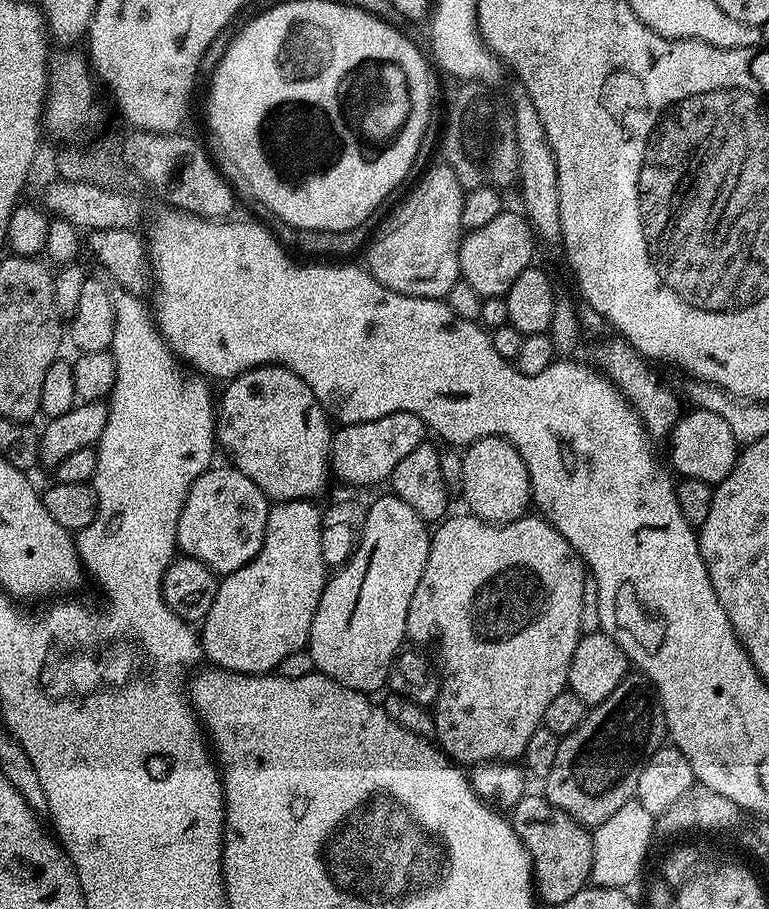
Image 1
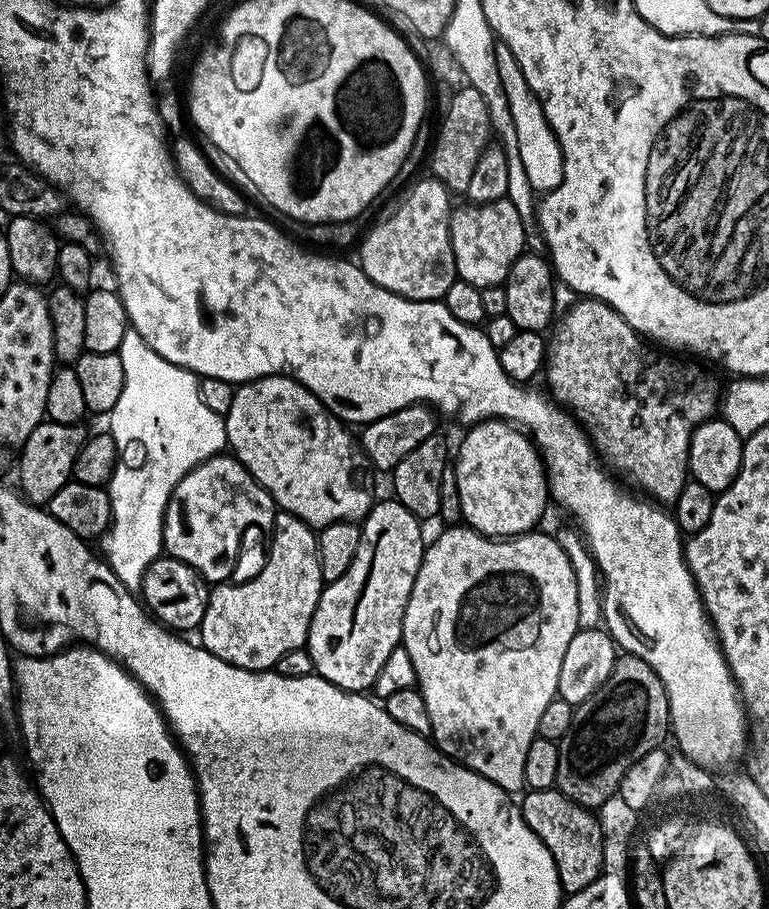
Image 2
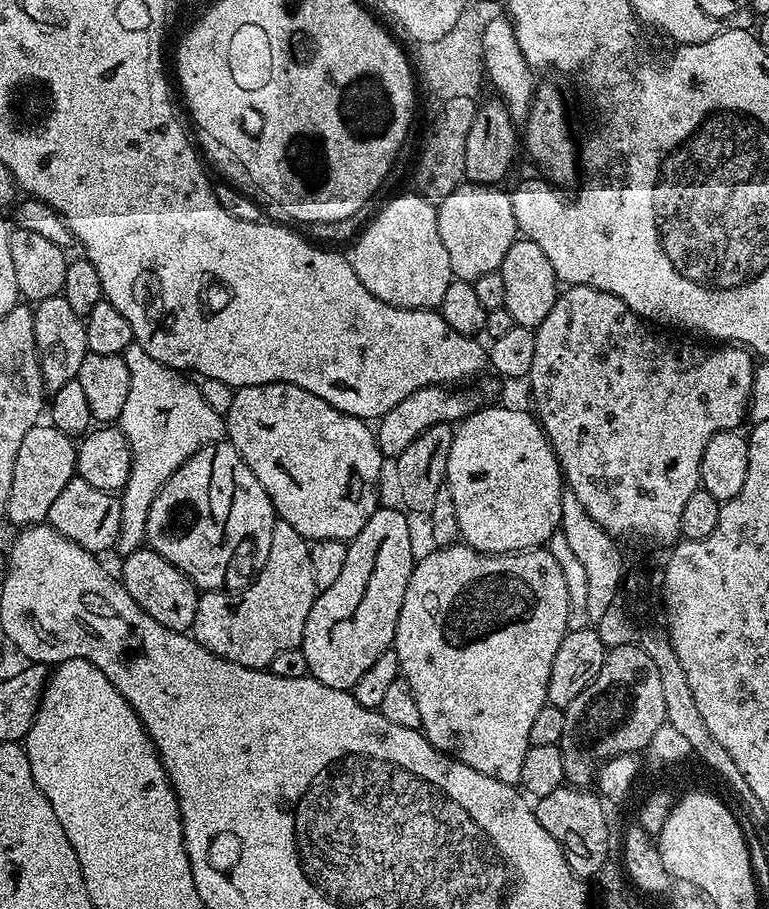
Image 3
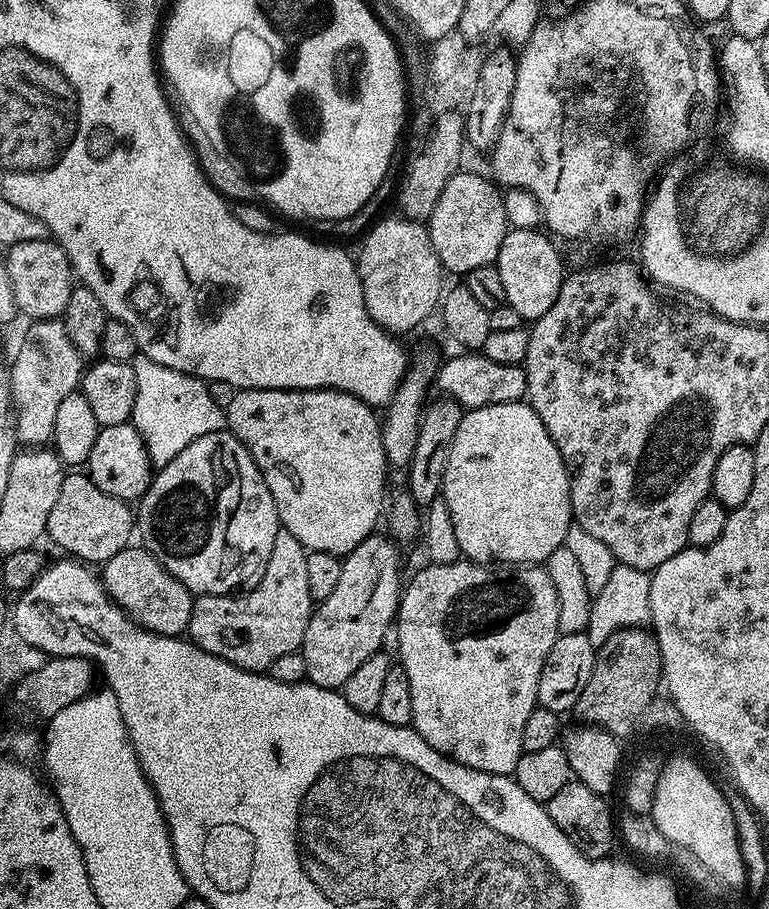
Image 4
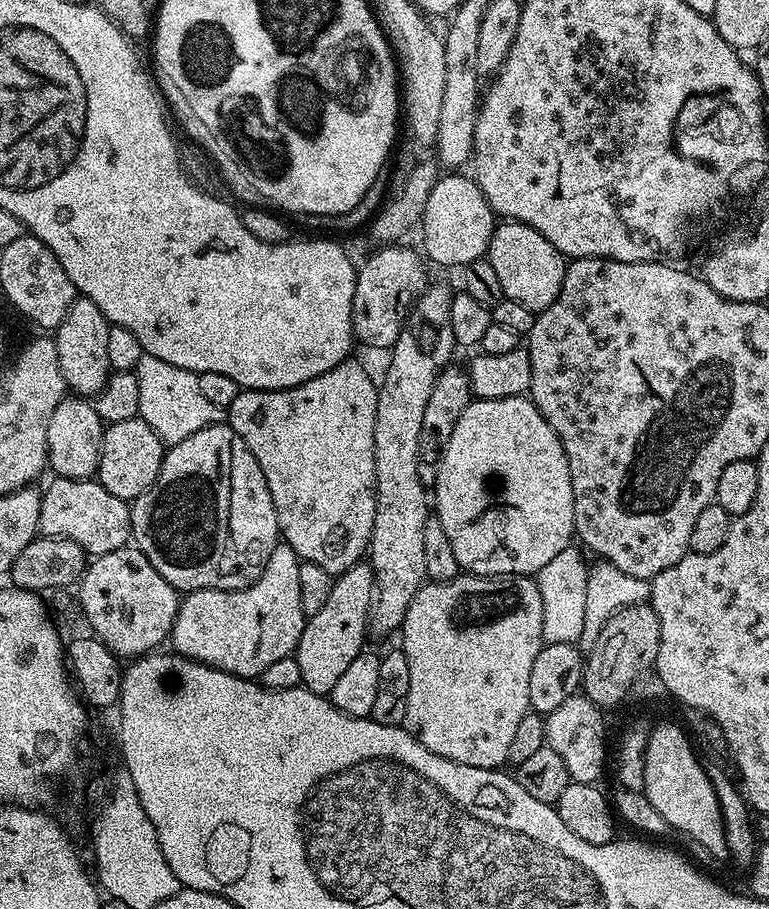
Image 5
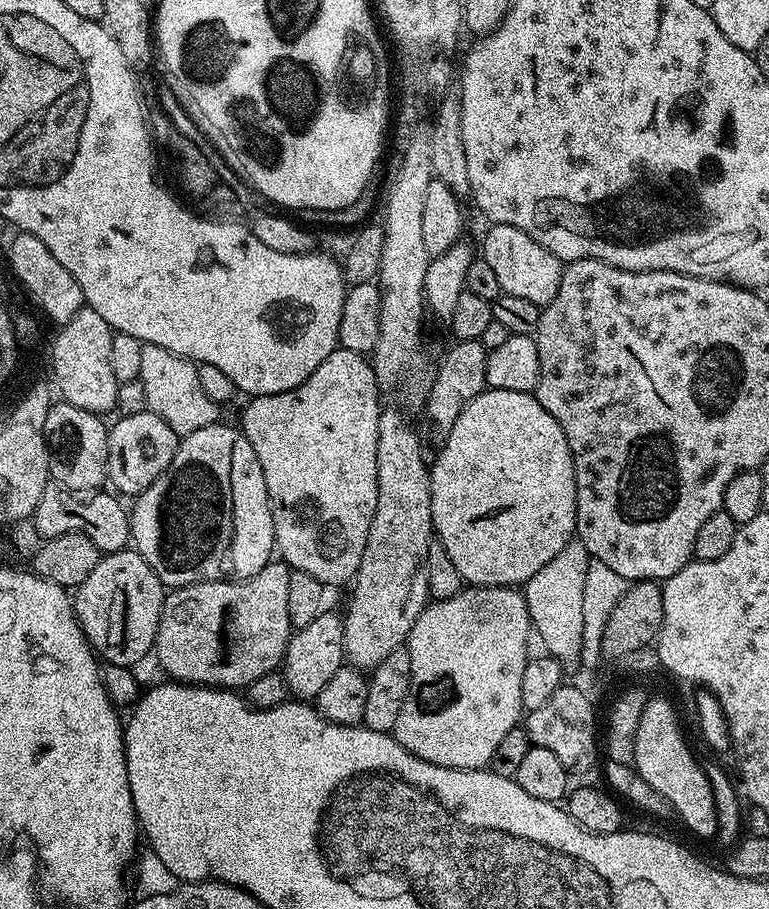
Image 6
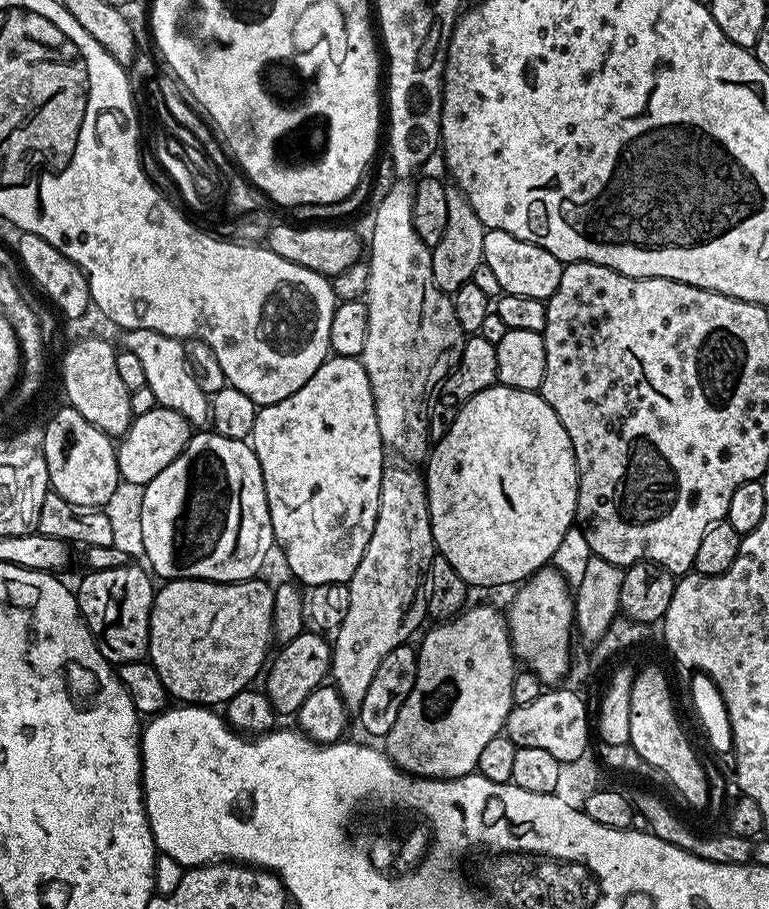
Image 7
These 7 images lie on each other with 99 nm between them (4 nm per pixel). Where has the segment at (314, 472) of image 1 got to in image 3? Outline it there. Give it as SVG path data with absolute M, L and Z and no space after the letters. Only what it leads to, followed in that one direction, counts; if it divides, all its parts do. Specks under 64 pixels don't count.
M293 384L246 386L245 388L235 389L231 395L232 401L228 404L228 412L226 411L227 443L232 444L238 450L238 454L242 454L242 458L246 462L246 466L250 466L254 478L258 478L258 482L262 482L262 490L266 490L266 494L274 506L277 517L290 522L290 526L294 526L294 530L298 530L298 534L302 534L304 539L309 542L317 540L351 542L360 533L362 526L366 526L366 522L370 522L370 518L381 503L380 467L386 464L386 460L385 457L380 455L380 445L376 443L375 431L365 421L354 418L350 414L346 414L342 410L330 406L330 402L318 398L318 394L310 394L310 390L302 390Z

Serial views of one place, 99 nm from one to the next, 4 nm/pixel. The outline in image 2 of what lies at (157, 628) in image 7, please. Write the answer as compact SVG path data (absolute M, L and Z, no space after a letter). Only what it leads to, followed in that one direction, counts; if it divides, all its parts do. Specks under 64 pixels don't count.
M277 511L270 535L272 535L272 545L268 548L268 561L265 562L264 569L257 576L252 576L241 584L217 583L208 593L206 614L202 614L202 622L198 629L199 643L206 651L222 658L222 662L230 662L230 666L238 666L242 670L251 672L275 669L282 654L307 645L310 622L314 618L318 598L326 583L322 578L318 558L317 533L309 524L302 522L302 518L294 514Z

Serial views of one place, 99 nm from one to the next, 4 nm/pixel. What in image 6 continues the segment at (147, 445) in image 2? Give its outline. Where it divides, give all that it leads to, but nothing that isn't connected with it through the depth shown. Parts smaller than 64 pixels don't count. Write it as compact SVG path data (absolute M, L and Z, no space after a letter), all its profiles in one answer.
M142 344L142 374L140 381L146 386L147 411L158 414L170 430L183 438L194 434L194 430L202 430L206 426L217 423L216 404L208 397L204 384L200 381L201 369L193 361L184 356L174 354L170 350L162 350L162 346Z

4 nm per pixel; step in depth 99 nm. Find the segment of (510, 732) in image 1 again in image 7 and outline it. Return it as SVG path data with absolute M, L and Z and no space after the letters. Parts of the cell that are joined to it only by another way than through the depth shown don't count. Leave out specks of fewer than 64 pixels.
M474 604L465 607L460 615L453 616L451 620L433 623L433 628L419 637L414 690L410 690L406 702L402 702L398 719L394 721L394 726L390 726L386 737L386 751L390 759L413 776L453 780L459 776L473 775L482 749L489 744L490 738L503 733L506 718L514 707L512 691L518 659L512 649L505 613L488 604Z

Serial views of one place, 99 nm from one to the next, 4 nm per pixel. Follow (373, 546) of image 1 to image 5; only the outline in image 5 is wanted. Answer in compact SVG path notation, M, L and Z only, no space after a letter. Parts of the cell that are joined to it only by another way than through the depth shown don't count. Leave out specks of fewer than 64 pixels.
M371 563L355 564L353 568L339 573L330 590L330 598L326 598L326 606L322 606L318 614L307 617L294 653L303 687L317 694L331 693L334 682L338 682L346 666L365 651L364 635L370 632L368 612L372 608L375 586Z

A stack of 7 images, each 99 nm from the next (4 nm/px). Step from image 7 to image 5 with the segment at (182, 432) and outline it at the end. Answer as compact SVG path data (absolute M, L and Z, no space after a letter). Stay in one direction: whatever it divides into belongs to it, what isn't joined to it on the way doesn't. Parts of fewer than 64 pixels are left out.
M139 418L126 422L114 422L104 429L104 441L100 451L98 479L103 488L110 490L114 498L134 501L158 478L164 461L166 445L150 430L145 420Z

